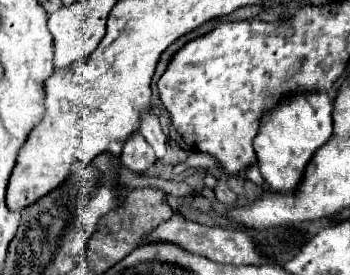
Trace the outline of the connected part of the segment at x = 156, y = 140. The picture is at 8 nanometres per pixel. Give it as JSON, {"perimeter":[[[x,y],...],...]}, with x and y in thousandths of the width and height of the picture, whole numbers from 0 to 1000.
{"perimeter":[[[417,400],[400,415],[400,487],[417,502],[417,516],[446,545],[446,567],[463,582],[469,553],[474,553],[474,495],[457,465],[451,422],[434,400]]]}

